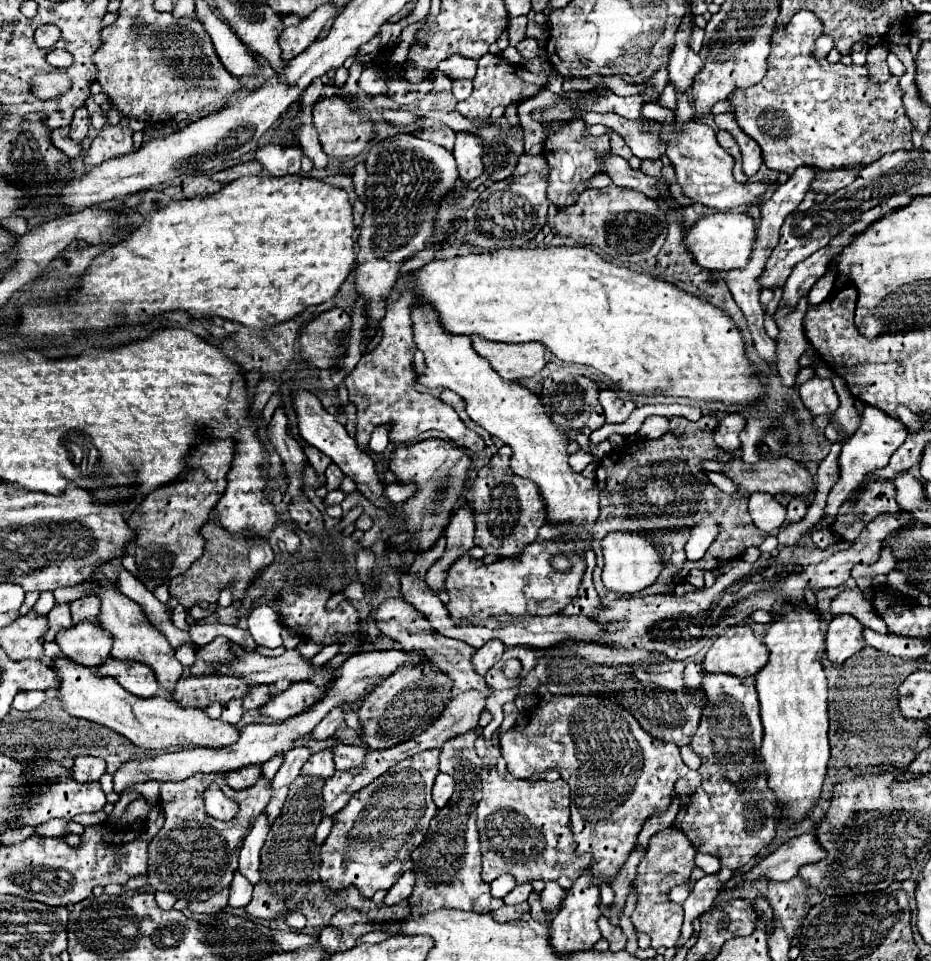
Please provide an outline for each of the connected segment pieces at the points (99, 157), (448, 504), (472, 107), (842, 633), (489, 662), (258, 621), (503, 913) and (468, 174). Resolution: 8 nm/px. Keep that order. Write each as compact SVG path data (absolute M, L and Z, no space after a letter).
M122 124L104 126L100 134L92 140L84 156L84 164L90 168L90 166L106 162L108 158L128 154L130 150L132 150L132 128L130 126L122 126Z
M426 438L422 442L410 446L398 446L390 458L390 470L398 476L402 484L416 482L418 492L404 504L404 514L408 522L408 532L412 534L412 546L418 554L428 552L432 542L436 542L446 528L446 520L450 520L452 510L456 506L458 496L464 492L464 482L468 478L470 458L468 452L450 446L444 440Z
M486 54L486 56L482 56L478 60L478 72L474 76L474 92L464 102L458 102L456 110L462 116L466 116L468 120L484 120L486 122L490 118L492 108L496 108L496 106L508 106L508 104L520 104L526 98L534 96L540 88L544 88L548 84L548 76L550 74L556 74L556 70L532 74L524 66L512 66L512 64L508 64L502 56Z
M848 614L834 616L826 634L826 658L834 664L842 664L852 654L866 646L862 638L862 624Z
M490 640L490 642L486 642L486 644L484 644L480 650L476 650L476 654L472 656L472 666L474 666L474 670L476 670L480 676L484 676L484 674L502 658L504 650L506 650L506 646L504 646L500 640Z
M258 606L252 610L252 614L248 616L248 630L254 636L256 644L260 646L266 648L282 646L280 614L274 612L270 606Z
M522 902L518 906L502 906L502 908L498 908L498 910L490 912L490 914L492 914L492 918L496 922L512 922L512 920L520 920L522 914L526 914L528 910L530 910L528 902Z
M456 132L456 144L452 154L456 158L462 182L470 184L482 174L482 144L476 136L468 132Z

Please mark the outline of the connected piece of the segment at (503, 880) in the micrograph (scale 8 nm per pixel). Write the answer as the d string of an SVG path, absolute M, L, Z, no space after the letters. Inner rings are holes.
M502 874L500 880L492 882L492 896L494 898L504 898L514 886L516 886L514 878L510 878L510 874Z

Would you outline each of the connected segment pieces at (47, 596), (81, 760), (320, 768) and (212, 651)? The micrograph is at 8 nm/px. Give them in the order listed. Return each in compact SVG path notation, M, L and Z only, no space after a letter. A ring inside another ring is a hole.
M44 592L44 594L40 594L40 598L36 600L34 610L38 610L38 614L48 614L48 612L52 610L52 606L54 606L54 596L52 596L52 592Z
M76 756L72 766L72 778L78 782L98 780L106 772L106 764L102 758L94 756Z
M330 750L312 754L310 760L302 768L302 776L316 776L316 778L322 778L322 780L334 776L334 772L336 772L336 768L334 768L334 760L332 760Z
M218 636L210 644L202 646L200 654L196 654L196 656L210 664L224 664L224 660L230 658L230 640L224 636Z

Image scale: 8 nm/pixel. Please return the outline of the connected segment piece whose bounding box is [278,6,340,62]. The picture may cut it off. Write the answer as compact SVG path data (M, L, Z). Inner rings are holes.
M320 6L320 10L314 10L308 18L304 18L298 26L288 26L282 30L278 44L284 56L284 62L296 58L300 52L304 52L320 34L326 20L336 16L340 10L332 10L332 6Z

